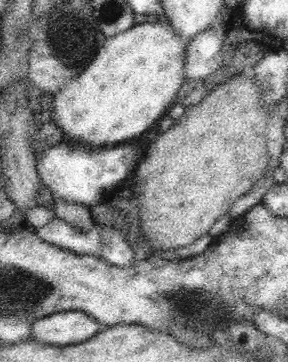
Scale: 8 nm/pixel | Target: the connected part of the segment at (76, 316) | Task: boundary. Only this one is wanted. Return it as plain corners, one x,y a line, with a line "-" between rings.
66,310
34,320
31,324
31,338
43,344
67,346
85,342
99,330
100,325
93,317
79,310

